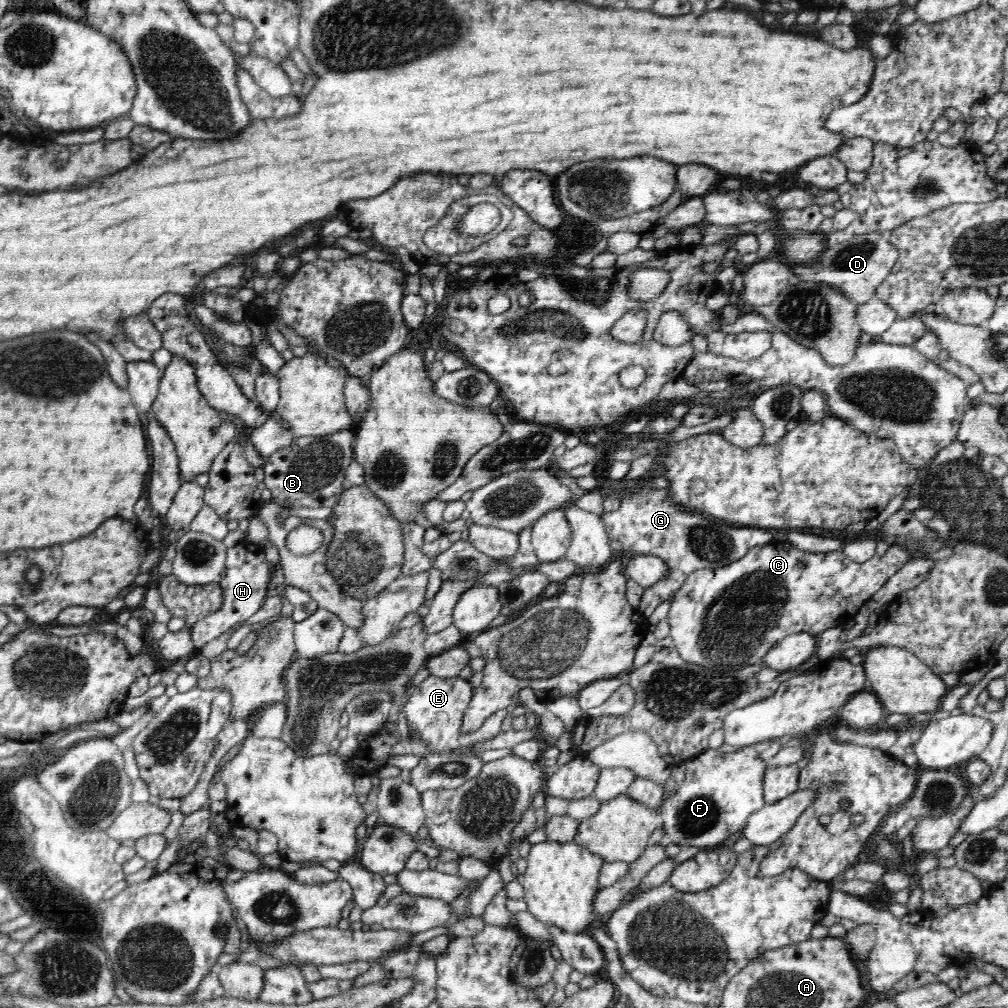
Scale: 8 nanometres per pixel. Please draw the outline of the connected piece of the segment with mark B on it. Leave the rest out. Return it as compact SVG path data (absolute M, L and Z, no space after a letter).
M354 429L338 430L328 436L294 437L290 446L271 454L263 469L274 502L294 511L300 507L333 509L345 490L342 482L346 469L354 461L354 441Z

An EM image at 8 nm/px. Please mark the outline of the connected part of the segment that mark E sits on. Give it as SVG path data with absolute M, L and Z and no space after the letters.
M430 675L409 696L407 703L403 706L409 728L414 735L424 740L424 743L430 747L430 752L476 755L476 758L481 759L482 750L473 752L473 746L476 743L493 739L502 731L500 726L502 726L502 720L506 718L506 709L497 710L494 714L491 714L478 730L469 733L460 731L462 718L464 718L464 712L466 712L472 698L472 692L473 687L469 681L460 677L438 678Z

